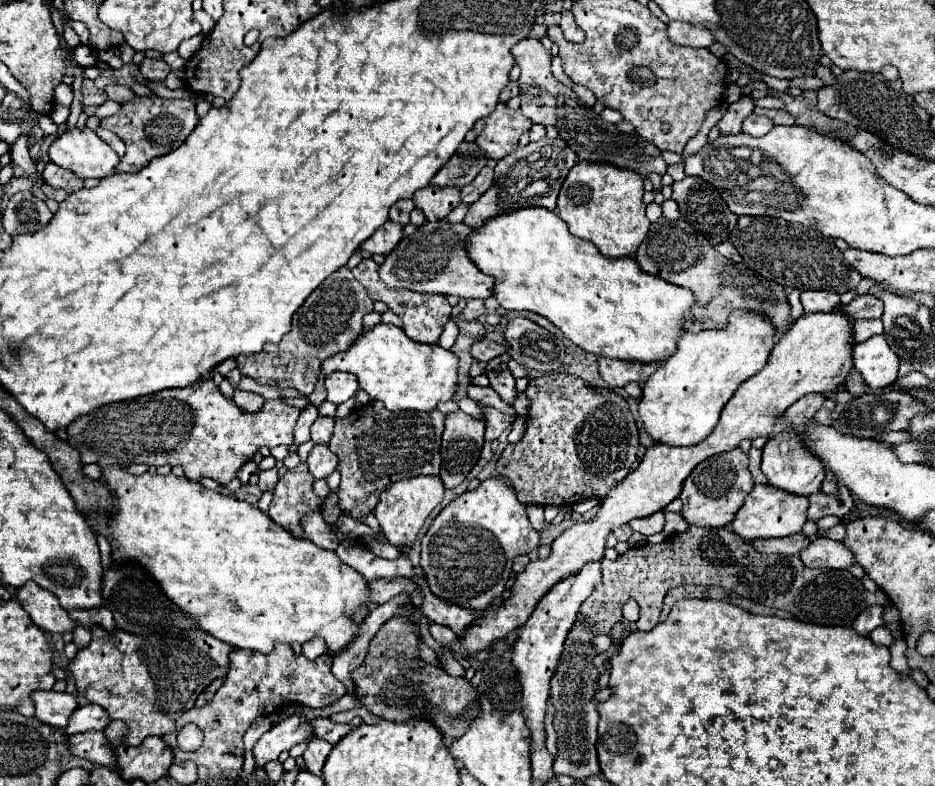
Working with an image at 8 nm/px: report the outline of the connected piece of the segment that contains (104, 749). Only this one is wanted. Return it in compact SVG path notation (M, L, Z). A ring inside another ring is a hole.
M104 732L72 734L72 736L68 736L68 744L70 744L70 752L74 752L74 756L80 756L94 764L102 764L102 766L116 770L114 754L112 754L110 742L104 738Z

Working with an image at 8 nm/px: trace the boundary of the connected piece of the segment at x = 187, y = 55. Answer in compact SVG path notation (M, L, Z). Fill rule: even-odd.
M201 32L199 35L184 40L177 50L179 55L184 58L184 60L188 61L201 48L203 39L204 35Z

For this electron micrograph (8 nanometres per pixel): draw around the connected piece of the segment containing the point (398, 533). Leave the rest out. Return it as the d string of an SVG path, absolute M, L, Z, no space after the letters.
M438 476L408 478L402 482L396 482L386 492L380 494L380 502L374 510L374 516L380 522L386 540L396 548L406 548L406 546L412 546L420 528L424 526L424 520L442 502L442 498L444 498L444 486Z

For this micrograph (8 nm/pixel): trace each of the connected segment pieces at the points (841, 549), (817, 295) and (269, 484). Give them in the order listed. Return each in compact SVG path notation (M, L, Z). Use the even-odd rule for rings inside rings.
M814 538L812 544L802 550L800 558L810 568L850 568L856 564L846 544L830 538Z
M804 290L800 300L804 312L828 312L840 304L840 296L836 292L826 292L826 290Z
M276 468L262 470L262 472L260 472L260 482L258 482L258 486L260 486L262 492L272 490L272 488L276 486L276 482L278 482L278 470L276 470Z

